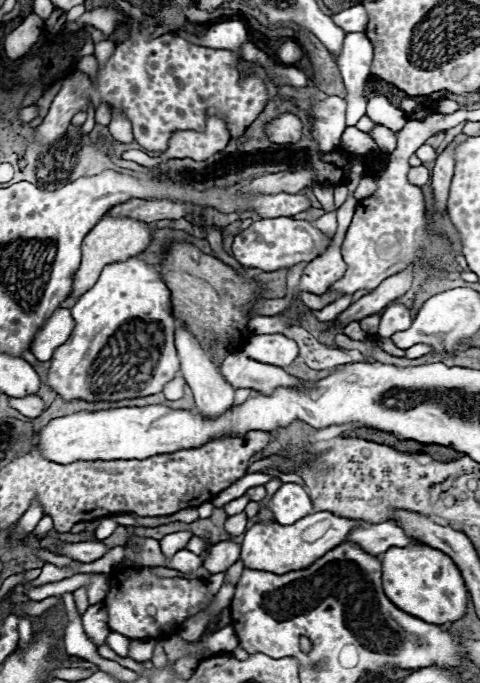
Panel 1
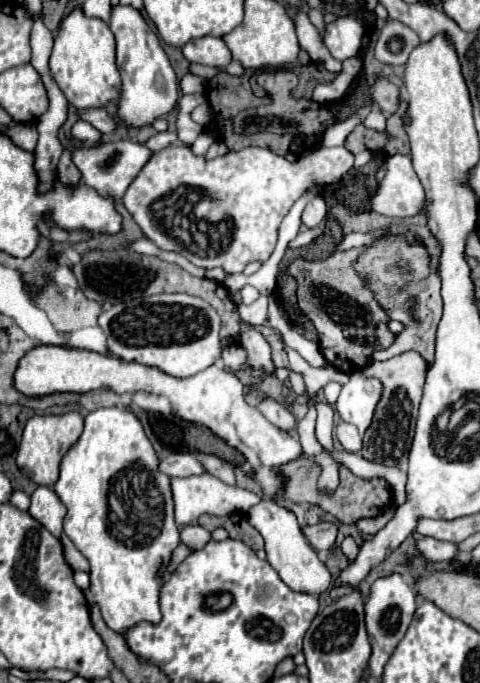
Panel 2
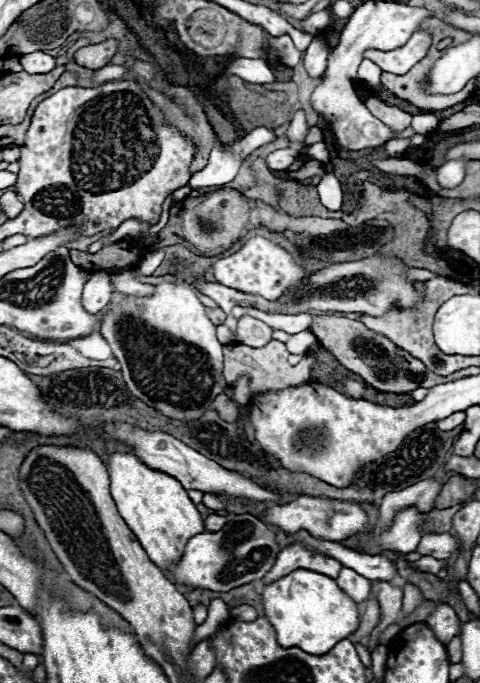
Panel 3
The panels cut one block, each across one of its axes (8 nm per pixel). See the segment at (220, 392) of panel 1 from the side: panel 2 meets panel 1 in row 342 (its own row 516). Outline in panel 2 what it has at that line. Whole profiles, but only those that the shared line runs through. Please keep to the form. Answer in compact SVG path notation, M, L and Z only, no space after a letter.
M212 474L190 476L190 478L172 478L172 494L174 494L174 506L176 506L176 524L180 524L180 526L188 526L188 524L196 522L202 514L228 516L228 514L246 512L246 508L250 508L250 504L258 504L262 500L262 496L252 494L238 486L228 486Z

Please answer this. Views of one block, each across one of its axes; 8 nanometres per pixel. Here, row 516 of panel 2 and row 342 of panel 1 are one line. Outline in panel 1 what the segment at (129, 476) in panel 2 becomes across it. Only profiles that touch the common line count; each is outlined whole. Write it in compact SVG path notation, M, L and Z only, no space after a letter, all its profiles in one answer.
M132 256L124 262L104 266L98 282L74 304L72 316L76 320L76 326L70 338L54 352L48 372L48 386L56 390L64 400L124 400L150 396L162 392L162 386L170 382L180 370L174 348L176 318L172 316L170 290L160 276L158 264L146 264L138 256Z

